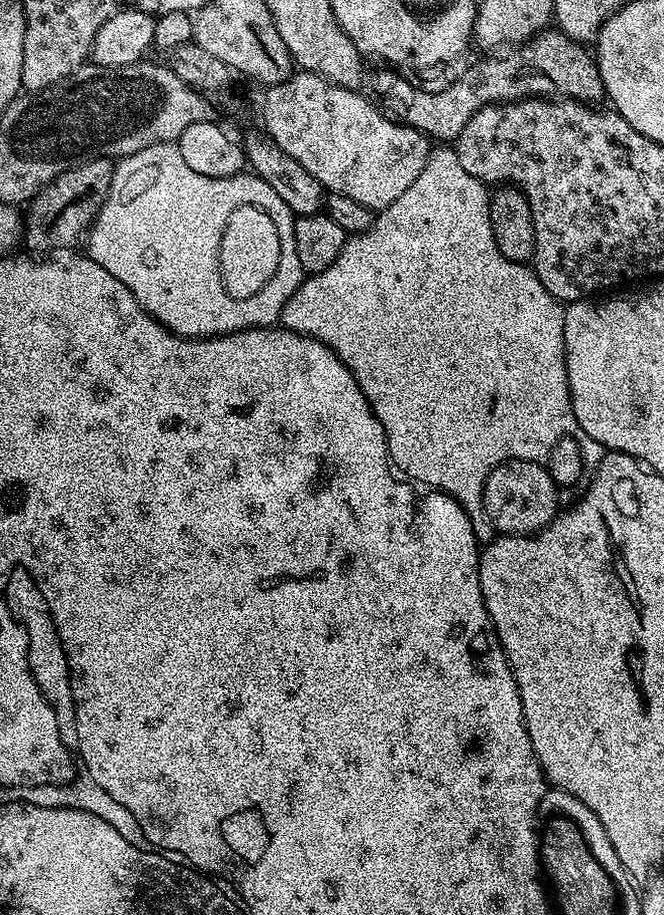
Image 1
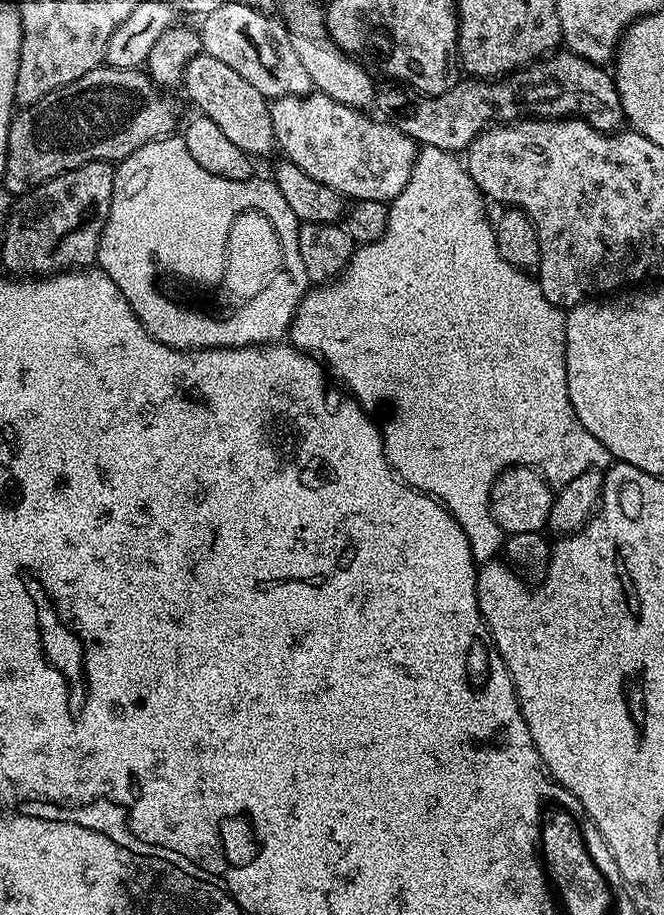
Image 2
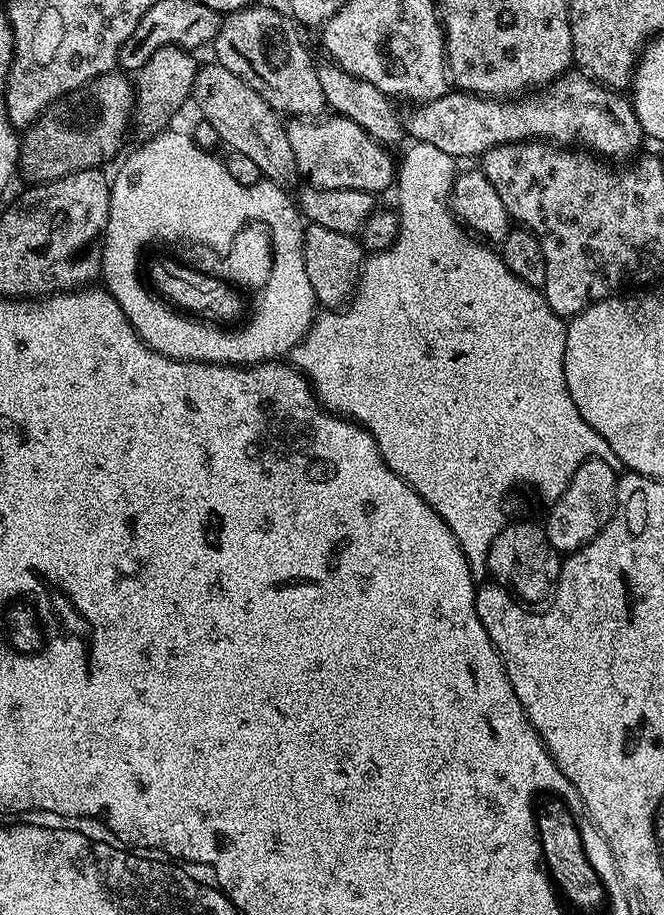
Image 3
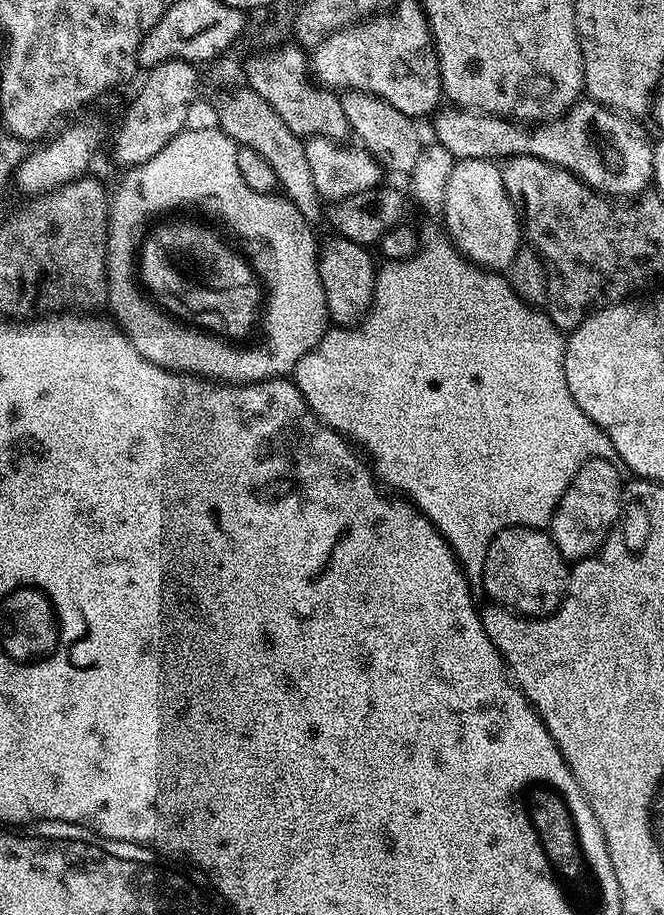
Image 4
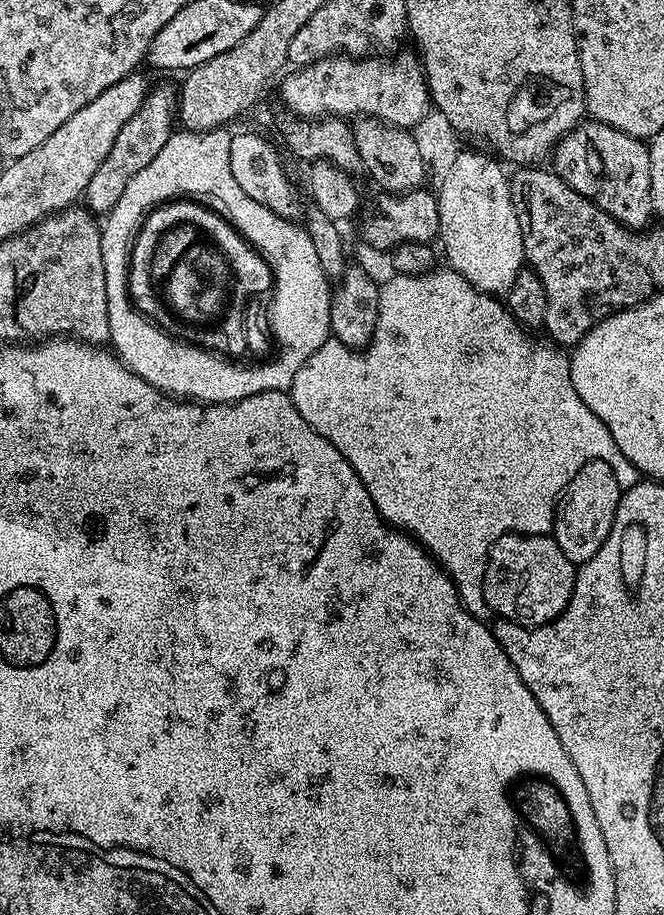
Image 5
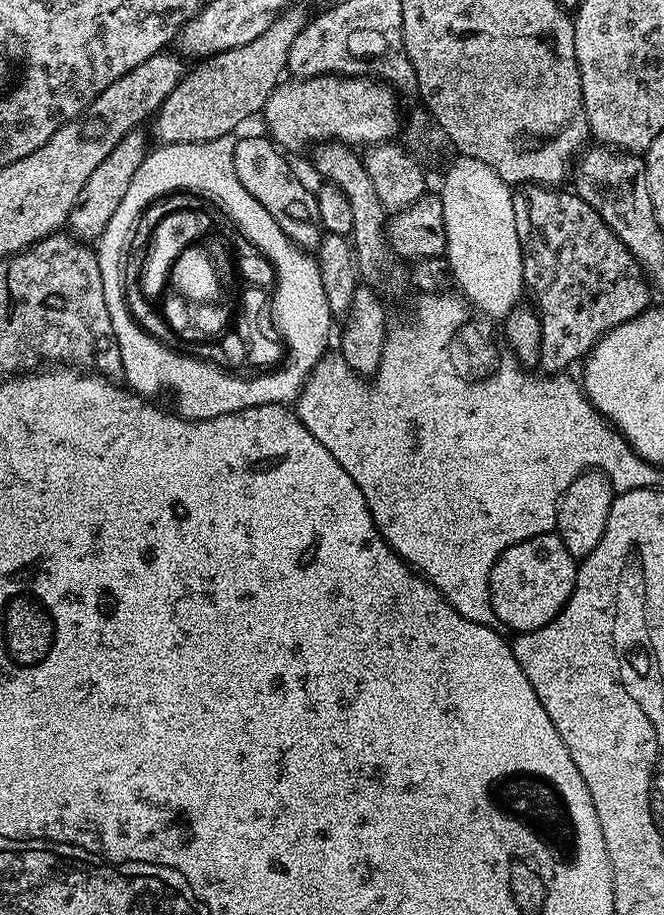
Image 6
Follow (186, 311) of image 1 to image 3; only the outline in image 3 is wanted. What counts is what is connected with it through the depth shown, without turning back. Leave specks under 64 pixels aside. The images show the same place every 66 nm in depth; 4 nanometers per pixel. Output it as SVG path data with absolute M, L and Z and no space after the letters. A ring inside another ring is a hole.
M165 130L158 135L153 136L150 140L145 140L139 146L137 152L132 152L128 157L123 157L124 165L116 172L116 180L111 181L112 193L110 194L110 210L108 211L108 221L106 222L106 230L102 241L102 251L100 253L100 267L102 269L102 280L106 285L108 293L115 298L118 306L122 306L122 314L126 314L126 318L130 322L130 326L134 326L134 330L142 338L142 342L152 351L162 354L166 358L174 358L175 360L193 360L199 364L234 364L237 366L247 366L249 364L267 364L269 362L279 361L281 358L287 357L291 353L292 348L304 337L308 332L308 327L318 315L318 305L316 295L314 294L314 286L310 286L310 278L306 274L306 262L304 261L304 230L305 221L302 219L299 207L287 196L285 189L281 185L267 179L261 179L259 184L243 184L238 182L231 176L227 163L223 159L220 160L205 145L196 143L191 135L188 136L184 132L172 132L173 130ZM252 216L256 216L256 220L272 220L272 228L276 228L276 276L270 276L272 280L272 288L267 288L263 292L263 297L259 299L259 312L256 312L256 320L252 320L252 325L244 329L244 332L216 332L215 329L208 329L197 324L191 324L191 320L180 320L180 316L172 316L172 312L168 312L168 308L164 308L164 304L156 304L156 300L152 300L152 296L148 296L148 292L144 292L144 288L140 288L140 280L136 280L136 252L140 252L140 244L150 246L151 244L181 244L184 240L204 240L204 244L212 244L212 248L224 248L224 240L234 240L232 232L236 232L236 228L240 228L240 224L244 224L244 220L252 220Z

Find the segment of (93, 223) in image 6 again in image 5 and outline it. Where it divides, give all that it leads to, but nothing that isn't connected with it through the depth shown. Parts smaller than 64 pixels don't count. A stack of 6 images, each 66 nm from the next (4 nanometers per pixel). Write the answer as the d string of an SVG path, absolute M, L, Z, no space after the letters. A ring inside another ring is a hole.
M160 84L149 91L142 102L138 114L134 114L126 121L126 126L118 130L118 138L114 138L114 146L110 146L110 154L102 158L102 166L94 170L94 178L90 178L90 186L86 186L82 200L89 212L93 214L107 214L122 198L130 178L143 170L157 154L170 142L172 133L178 124L178 92L175 87Z

